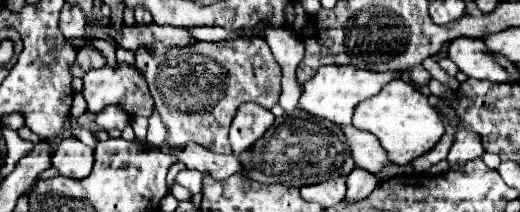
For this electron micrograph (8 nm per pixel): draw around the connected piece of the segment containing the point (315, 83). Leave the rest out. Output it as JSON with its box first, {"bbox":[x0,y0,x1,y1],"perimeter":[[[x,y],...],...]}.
{"bbox":[299,64,431,124],"perimeter":[[[347,64],[347,66],[323,66],[315,74],[315,78],[311,78],[307,84],[303,84],[299,106],[303,110],[307,110],[315,116],[323,116],[323,118],[327,118],[335,124],[351,124],[355,106],[359,102],[375,96],[391,80],[407,80],[411,84],[425,86],[425,84],[429,84],[431,74],[423,66],[409,68],[409,70],[403,70],[403,72],[367,72],[367,70],[353,68],[351,64]]]}

